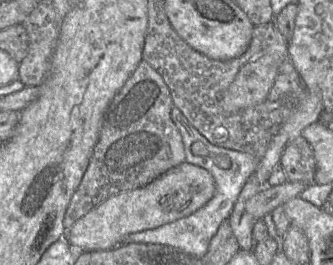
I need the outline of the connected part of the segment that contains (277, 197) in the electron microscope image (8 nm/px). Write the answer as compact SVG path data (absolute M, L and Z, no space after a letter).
M291 181L278 186L266 185L262 191L247 201L246 210L256 221L263 219L279 205L299 196L306 188L307 186L301 182Z

